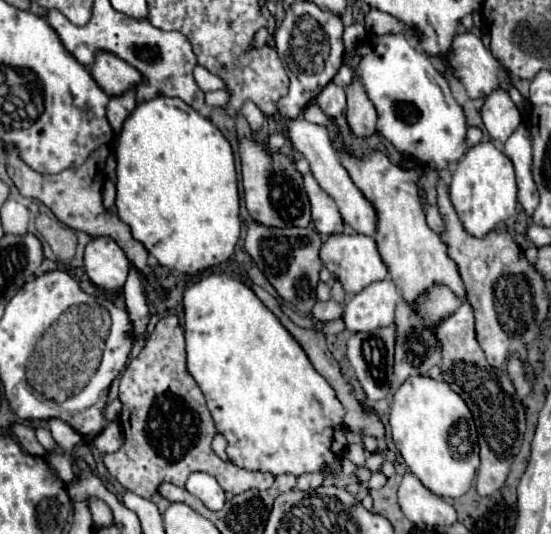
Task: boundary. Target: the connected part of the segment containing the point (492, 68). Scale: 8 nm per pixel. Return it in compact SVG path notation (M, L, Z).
M470 31L454 35L450 49L446 53L438 55L436 61L440 65L444 65L452 73L452 79L456 79L466 89L470 99L486 97L496 87L508 87L504 71L502 71L502 65L492 57L492 53L482 45L482 41L476 35L472 35Z

